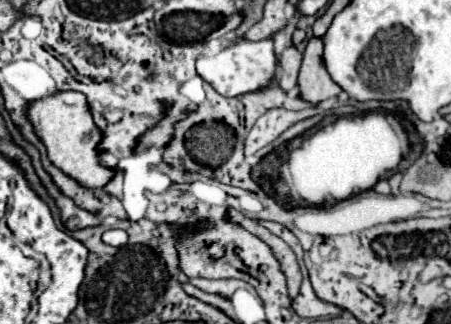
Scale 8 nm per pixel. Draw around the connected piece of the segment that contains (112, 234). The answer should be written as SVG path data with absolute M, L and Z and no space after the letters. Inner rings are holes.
M108 229L108 231L104 231L102 241L104 241L106 245L116 245L116 247L122 247L122 245L126 245L128 235L126 235L126 231L122 231L122 229Z

